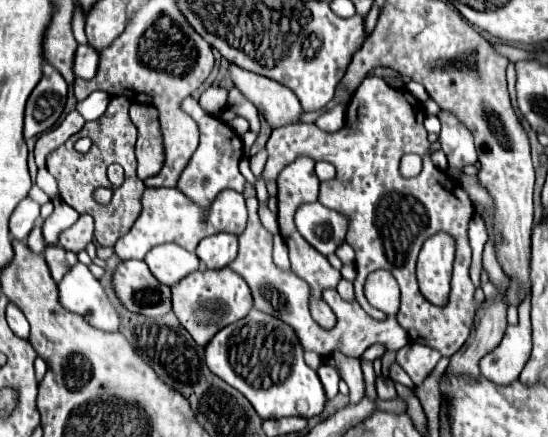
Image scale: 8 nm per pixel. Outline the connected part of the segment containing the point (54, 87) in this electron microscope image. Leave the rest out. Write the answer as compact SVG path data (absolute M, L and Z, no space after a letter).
M45 63L41 81L37 83L37 87L27 99L25 129L23 129L25 139L51 129L63 113L65 99L67 99L65 79L55 67Z

